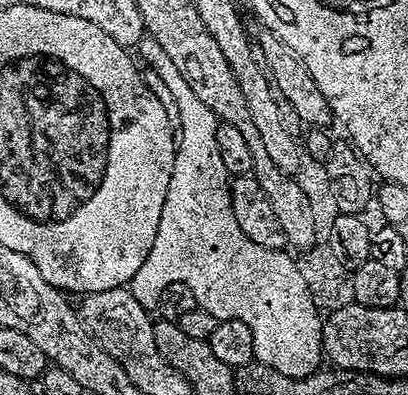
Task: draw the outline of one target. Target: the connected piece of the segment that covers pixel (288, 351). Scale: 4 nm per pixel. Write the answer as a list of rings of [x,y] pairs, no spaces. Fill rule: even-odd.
[[[148,37],[139,44],[138,51],[156,70],[162,86],[168,90],[170,98],[176,102],[174,119],[178,124],[178,138],[175,140],[176,156],[173,163],[173,175],[169,183],[165,205],[161,213],[161,223],[157,229],[157,237],[142,267],[128,283],[126,289],[138,301],[138,305],[149,309],[159,308],[162,293],[177,285],[183,285],[194,293],[197,304],[206,309],[218,320],[233,319],[242,321],[250,329],[253,338],[255,362],[270,365],[270,369],[278,369],[278,373],[286,373],[291,379],[302,379],[321,370],[322,359],[322,311],[314,298],[314,291],[308,288],[308,279],[300,272],[300,267],[287,255],[287,250],[266,249],[258,245],[258,241],[248,243],[247,239],[224,239],[224,235],[240,235],[242,229],[234,217],[230,183],[224,162],[218,153],[217,129],[221,121],[212,112],[212,107],[190,89],[190,81],[182,75],[178,65],[170,61],[166,49]]]

